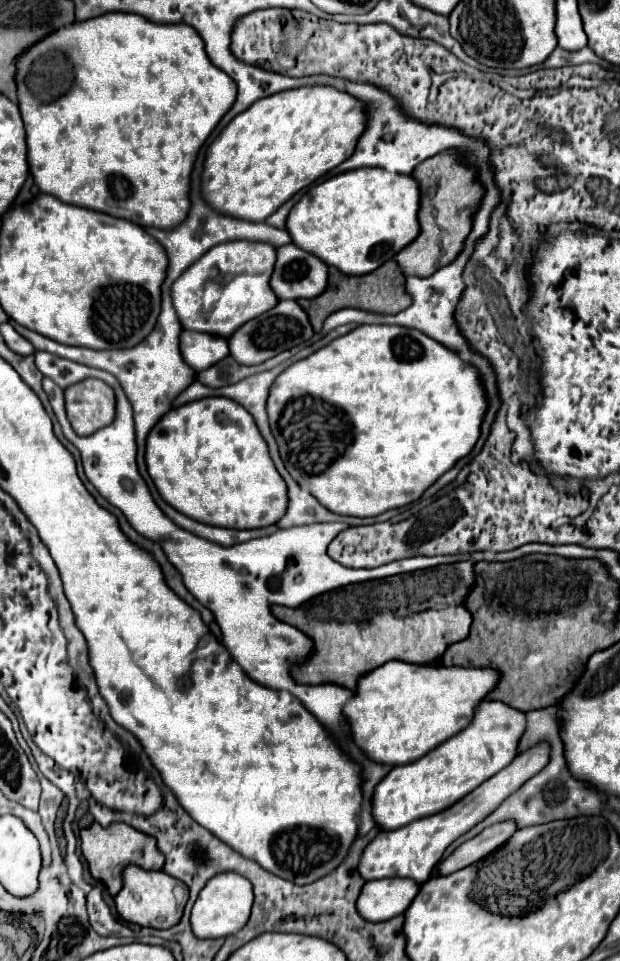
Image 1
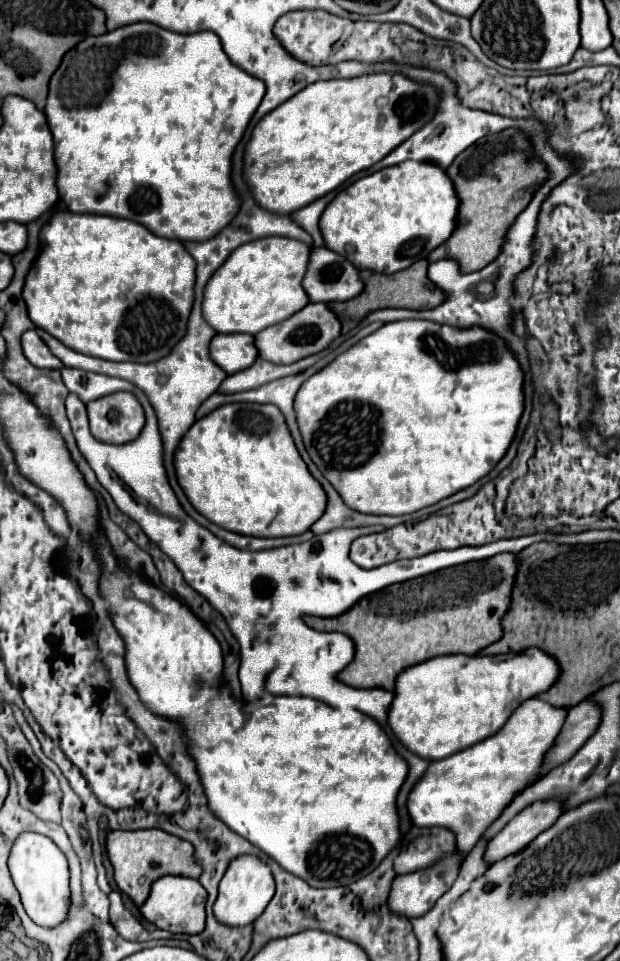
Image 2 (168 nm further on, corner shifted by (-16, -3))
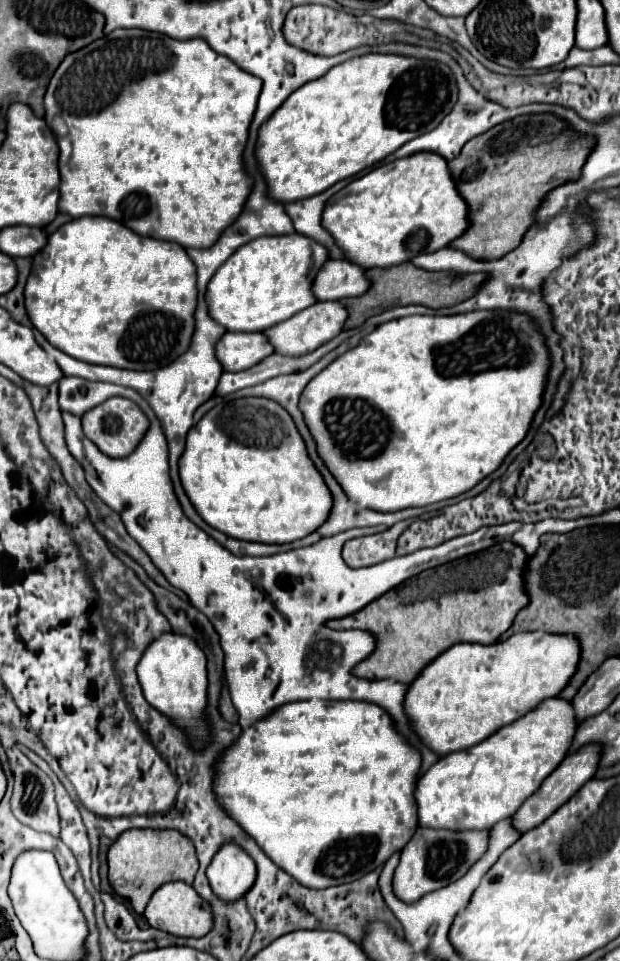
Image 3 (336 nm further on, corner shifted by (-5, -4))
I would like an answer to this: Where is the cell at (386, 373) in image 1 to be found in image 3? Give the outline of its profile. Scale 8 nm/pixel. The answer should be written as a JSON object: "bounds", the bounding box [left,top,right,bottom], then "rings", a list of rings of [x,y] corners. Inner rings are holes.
{"bounds":[299,310,549,512],"rings":[[[477,310],[469,314],[455,314],[455,316],[405,316],[377,326],[371,334],[367,334],[359,342],[359,346],[335,358],[325,370],[321,370],[321,374],[317,374],[309,382],[309,386],[305,386],[299,406],[303,412],[305,424],[317,444],[317,454],[325,462],[327,470],[337,478],[345,494],[349,494],[349,498],[353,498],[357,506],[369,506],[369,510],[373,508],[381,512],[393,512],[409,506],[413,508],[429,506],[429,504],[459,496],[481,482],[487,474],[497,470],[505,454],[509,454],[509,450],[525,438],[527,432],[519,432],[519,428],[525,428],[525,430],[529,428],[531,418],[541,404],[547,370],[549,370],[549,352],[545,348],[545,340],[537,332],[531,318],[523,314],[507,312],[507,310]]]}

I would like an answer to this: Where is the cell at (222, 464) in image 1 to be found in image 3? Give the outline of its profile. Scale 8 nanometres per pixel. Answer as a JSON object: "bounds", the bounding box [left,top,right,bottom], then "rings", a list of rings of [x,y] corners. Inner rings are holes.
{"bounds":[179,398,333,544],"rings":[[[241,398],[217,404],[189,430],[185,444],[179,458],[183,490],[197,514],[223,534],[249,542],[285,544],[315,532],[329,516],[333,504],[331,492],[309,460],[291,416],[277,402],[267,398]]]}

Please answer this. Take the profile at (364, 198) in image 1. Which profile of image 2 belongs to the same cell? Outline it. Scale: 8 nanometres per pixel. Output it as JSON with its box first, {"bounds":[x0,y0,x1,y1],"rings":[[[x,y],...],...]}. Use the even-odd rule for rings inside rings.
{"bounds":[320,161,458,273],"rings":[[[404,161],[342,189],[324,211],[320,229],[324,229],[328,249],[348,257],[358,269],[396,273],[418,259],[426,259],[438,245],[448,241],[456,227],[458,205],[452,179],[442,167]]]}

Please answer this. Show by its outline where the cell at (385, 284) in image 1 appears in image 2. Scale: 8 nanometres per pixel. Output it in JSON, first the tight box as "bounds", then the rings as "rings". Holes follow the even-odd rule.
{"bounds":[330,259,446,333],"rings":[[[426,259],[416,261],[414,265],[410,265],[408,269],[400,271],[400,273],[392,273],[392,275],[384,275],[384,273],[374,273],[374,271],[362,271],[360,277],[364,281],[364,291],[350,299],[350,301],[342,301],[342,303],[330,303],[330,309],[338,315],[340,323],[342,323],[342,333],[348,333],[350,329],[358,327],[358,323],[372,311],[376,309],[386,309],[386,307],[402,307],[402,309],[434,309],[436,305],[446,301],[446,295],[440,287],[436,287],[428,275],[426,275]]]}

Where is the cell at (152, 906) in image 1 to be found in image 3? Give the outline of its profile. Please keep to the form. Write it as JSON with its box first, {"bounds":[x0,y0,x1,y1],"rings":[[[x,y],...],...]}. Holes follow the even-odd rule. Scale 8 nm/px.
{"bounds":[145,882,211,938],"rings":[[[167,882],[165,886],[157,888],[153,892],[153,898],[149,900],[145,908],[145,918],[149,926],[159,928],[163,932],[169,932],[173,936],[193,936],[201,938],[211,930],[211,908],[209,904],[193,890],[193,886],[185,882]]]}

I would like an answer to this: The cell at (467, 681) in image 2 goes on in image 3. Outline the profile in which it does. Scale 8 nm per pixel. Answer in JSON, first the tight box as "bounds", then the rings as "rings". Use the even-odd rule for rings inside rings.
{"bounds":[403,632,579,756],"rings":[[[523,632],[489,646],[455,644],[411,682],[403,708],[419,740],[435,754],[445,756],[479,744],[541,700],[557,696],[575,674],[577,662],[579,642],[575,636]]]}

